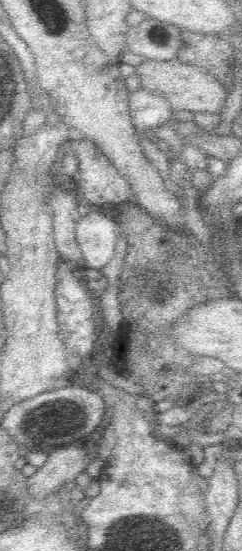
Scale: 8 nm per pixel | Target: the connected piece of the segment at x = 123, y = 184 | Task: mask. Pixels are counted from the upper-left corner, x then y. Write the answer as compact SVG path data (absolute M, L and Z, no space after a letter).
M87 140L81 142L67 142L63 154L73 152L79 158L79 170L73 176L77 194L91 204L123 204L132 200L133 190L111 164L103 152Z

